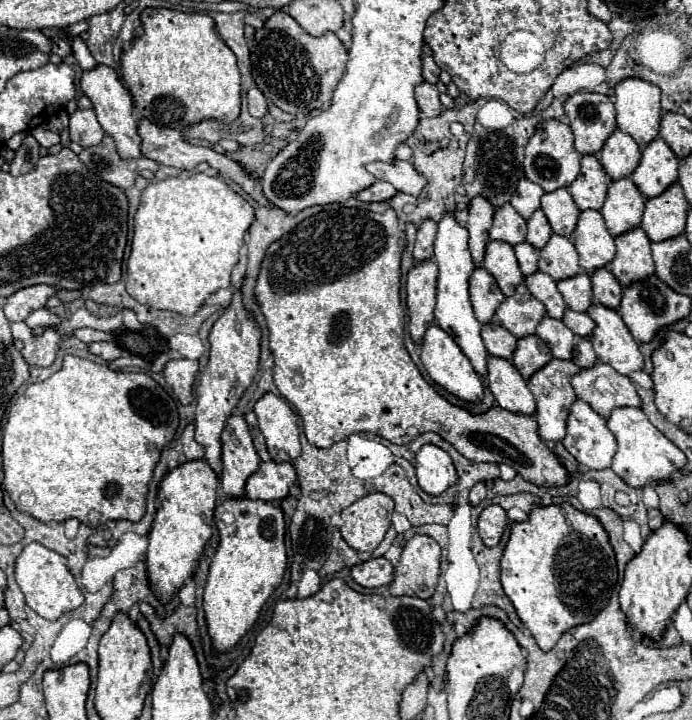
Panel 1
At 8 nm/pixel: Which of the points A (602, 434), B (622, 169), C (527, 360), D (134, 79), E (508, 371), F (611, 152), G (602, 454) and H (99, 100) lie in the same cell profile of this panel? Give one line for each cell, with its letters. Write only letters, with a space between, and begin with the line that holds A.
A G
B F
C
D
E
H

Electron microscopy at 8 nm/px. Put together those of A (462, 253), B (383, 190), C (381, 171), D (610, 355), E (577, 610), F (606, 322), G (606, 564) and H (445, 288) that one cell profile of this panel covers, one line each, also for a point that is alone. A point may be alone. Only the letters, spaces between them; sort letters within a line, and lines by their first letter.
A H
B
C
D F
E G

